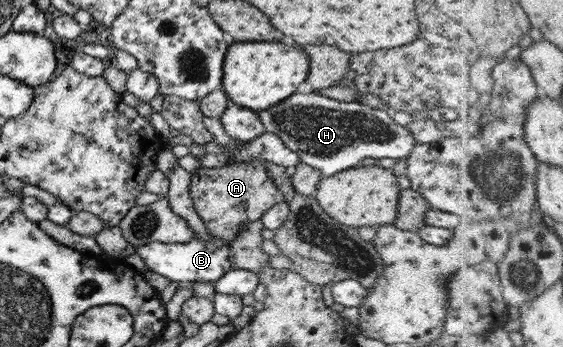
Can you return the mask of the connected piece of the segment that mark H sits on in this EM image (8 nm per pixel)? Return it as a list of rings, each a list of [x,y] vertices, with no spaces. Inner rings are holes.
[[[316,91],[293,92],[287,99],[256,114],[264,132],[277,136],[297,154],[299,162],[310,165],[322,177],[355,167],[358,161],[367,157],[403,160],[416,144],[407,129],[393,120],[391,112],[371,108],[359,101],[338,101]]]

